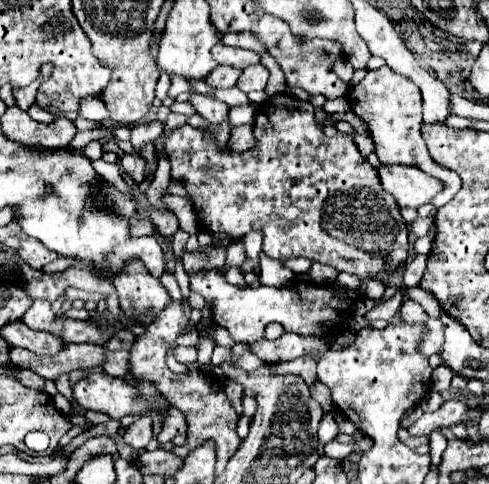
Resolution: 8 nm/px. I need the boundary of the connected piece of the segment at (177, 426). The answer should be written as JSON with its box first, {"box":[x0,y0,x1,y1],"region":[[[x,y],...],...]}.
{"box":[157,406,186,442],"region":[[[168,406],[164,421],[165,427],[162,427],[164,433],[157,435],[159,442],[170,442],[176,437],[176,434],[186,434],[186,420],[184,420],[184,414],[182,414],[180,410],[176,410],[174,406]]]}

